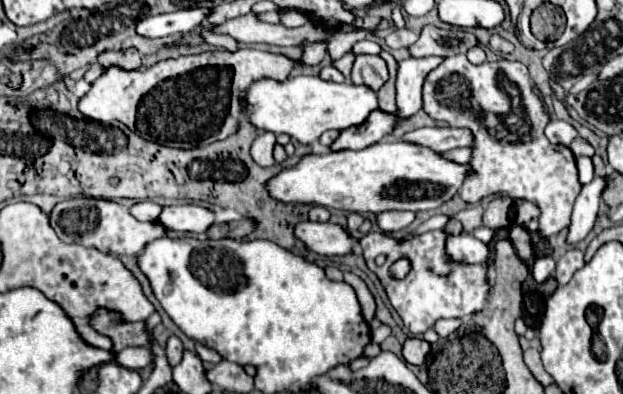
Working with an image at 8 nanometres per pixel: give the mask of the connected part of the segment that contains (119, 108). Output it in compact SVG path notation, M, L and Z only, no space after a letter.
M245 47L237 53L207 51L169 59L139 71L119 71L119 67L111 67L111 71L105 71L91 83L91 89L79 101L79 111L101 123L117 119L143 139L165 147L207 147L237 133L239 117L247 107L245 93L255 81L285 81L293 65L295 63L285 55Z

